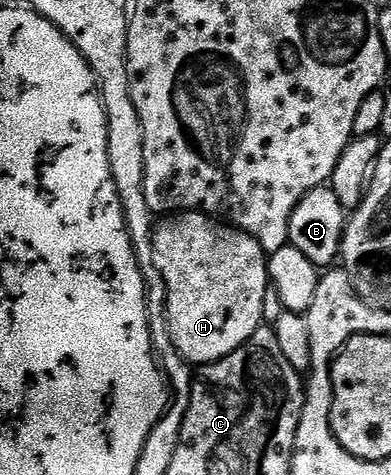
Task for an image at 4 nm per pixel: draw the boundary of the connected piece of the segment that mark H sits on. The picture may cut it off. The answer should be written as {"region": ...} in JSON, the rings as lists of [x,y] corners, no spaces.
{"region":[[[176,213],[162,218],[151,230],[153,263],[163,280],[167,302],[167,330],[183,360],[195,367],[212,365],[228,357],[247,342],[264,324],[262,307],[269,286],[268,254],[255,237],[243,229],[205,213]]]}

